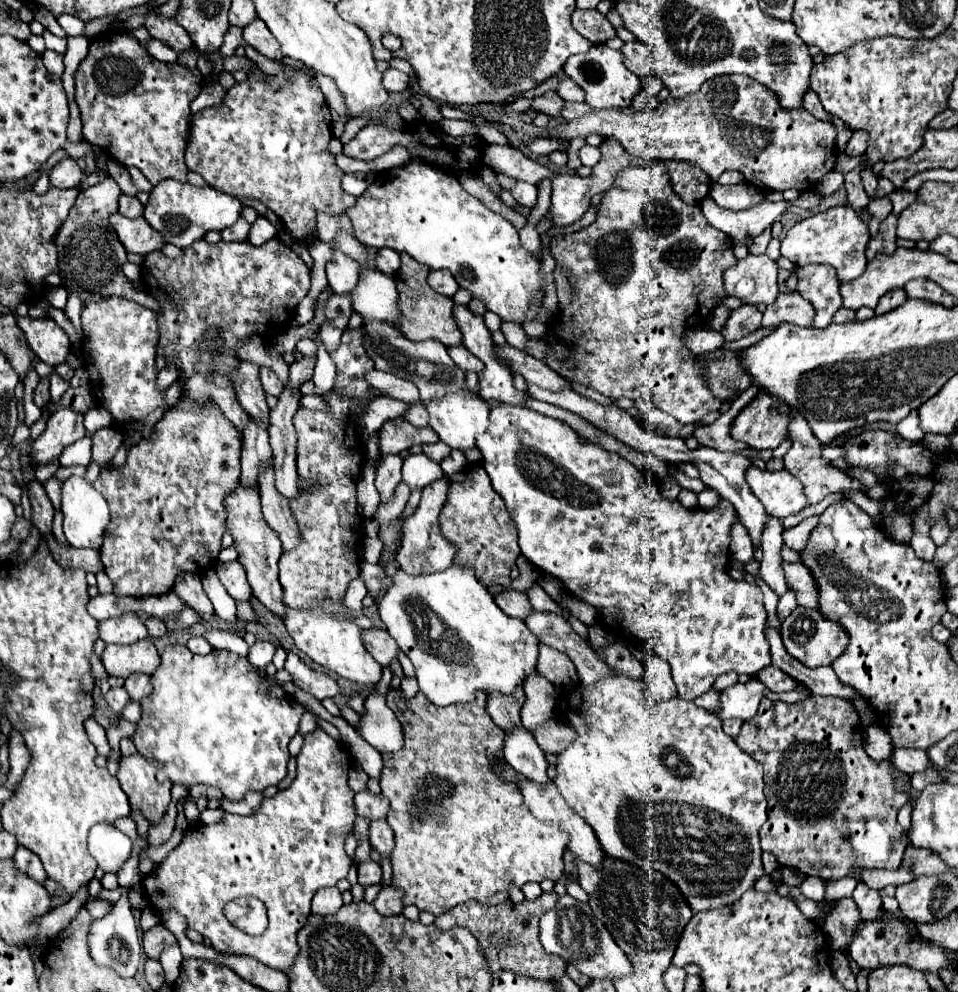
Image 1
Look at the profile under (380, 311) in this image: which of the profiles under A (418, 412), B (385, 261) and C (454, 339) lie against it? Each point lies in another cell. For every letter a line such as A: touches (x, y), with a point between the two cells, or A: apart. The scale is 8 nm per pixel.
A: apart
B: touches (382, 273)
C: touches (397, 300)

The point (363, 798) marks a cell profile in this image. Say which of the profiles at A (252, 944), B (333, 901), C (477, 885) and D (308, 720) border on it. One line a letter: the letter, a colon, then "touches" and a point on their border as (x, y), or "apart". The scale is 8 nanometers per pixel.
A: touches (354, 805)
B: apart
C: touches (388, 804)
D: apart

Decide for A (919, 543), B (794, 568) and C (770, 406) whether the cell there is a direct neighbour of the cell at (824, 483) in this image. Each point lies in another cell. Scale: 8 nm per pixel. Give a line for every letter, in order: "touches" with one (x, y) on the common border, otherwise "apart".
A: apart
B: apart
C: touches (788, 421)

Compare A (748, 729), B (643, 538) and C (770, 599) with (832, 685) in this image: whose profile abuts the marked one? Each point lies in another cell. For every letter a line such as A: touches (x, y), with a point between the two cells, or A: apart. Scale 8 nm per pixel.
A: touches (843, 699)
B: touches (767, 643)
C: touches (772, 625)

